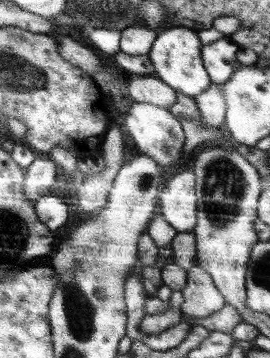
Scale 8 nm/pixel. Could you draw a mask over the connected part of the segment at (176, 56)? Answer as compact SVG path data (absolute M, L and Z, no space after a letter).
M185 26L171 27L156 36L155 43L147 54L154 65L156 76L177 92L190 97L201 95L213 82L202 61L202 42L197 34L197 31Z

